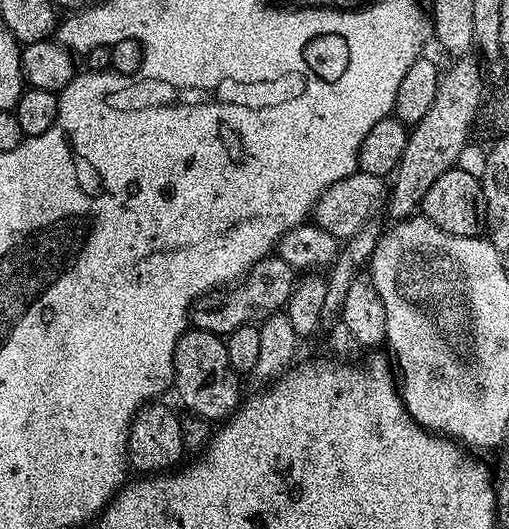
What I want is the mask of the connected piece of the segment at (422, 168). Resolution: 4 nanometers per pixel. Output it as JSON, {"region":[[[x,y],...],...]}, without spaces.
{"region":[[[468,56],[455,61],[453,63],[455,66],[441,75],[438,94],[430,106],[430,111],[423,117],[423,120],[417,122],[409,131],[407,148],[397,166],[392,180],[394,186],[392,188],[391,185],[386,204],[386,211],[388,210],[393,223],[403,222],[419,211],[421,200],[425,198],[431,185],[434,184],[435,180],[438,180],[439,176],[442,176],[443,172],[453,169],[461,161],[464,149],[471,141],[470,134],[484,96],[484,78],[480,70],[481,63],[477,59],[474,59],[475,61],[472,59],[473,57]]]}

